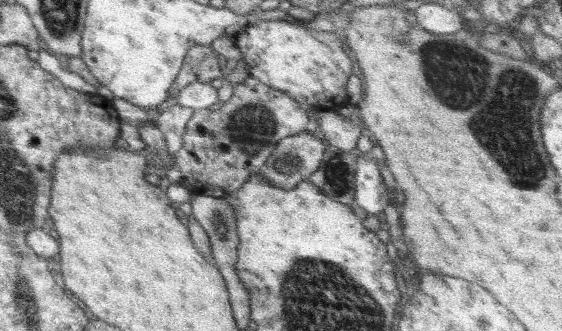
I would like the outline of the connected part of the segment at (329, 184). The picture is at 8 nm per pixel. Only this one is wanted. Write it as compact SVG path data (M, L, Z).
M326 143L319 168L307 180L326 197L350 206L355 202L355 158L354 151L344 151Z

